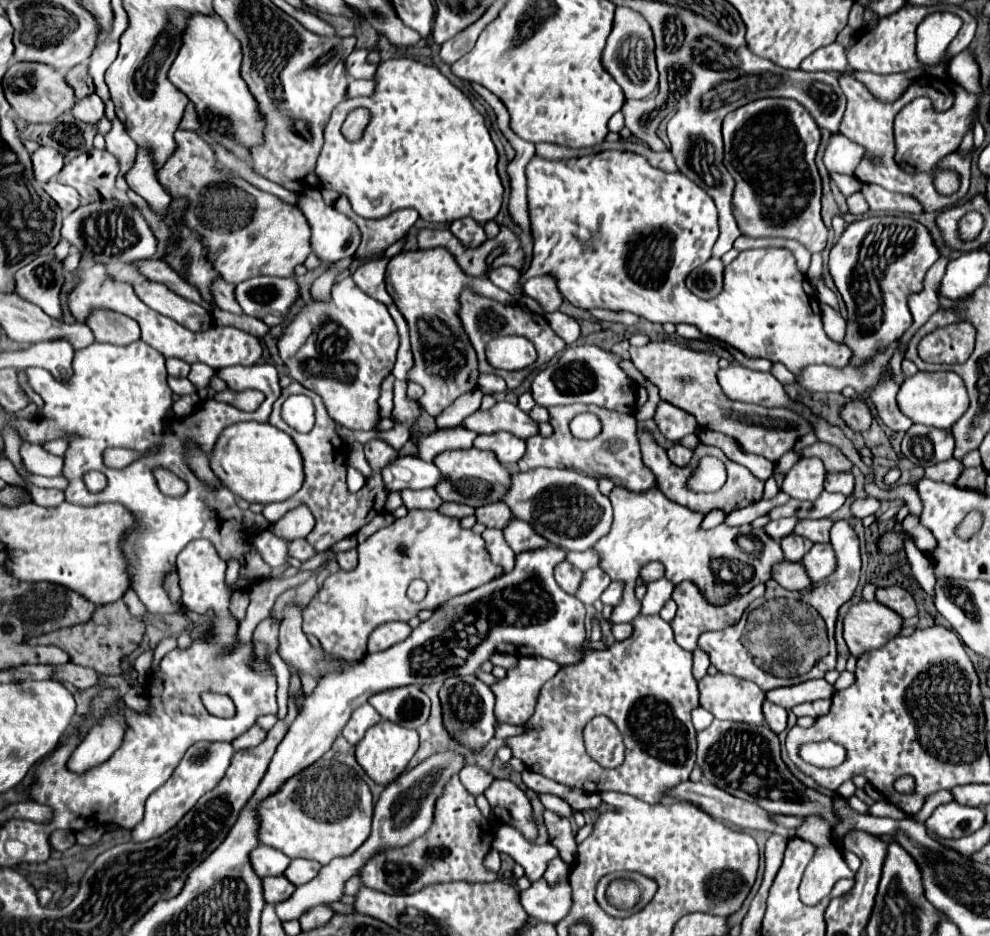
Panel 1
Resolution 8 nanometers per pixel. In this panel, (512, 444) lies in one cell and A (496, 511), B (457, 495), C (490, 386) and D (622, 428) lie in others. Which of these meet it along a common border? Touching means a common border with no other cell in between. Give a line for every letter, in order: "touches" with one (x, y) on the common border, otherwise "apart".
A: apart
B: touches (493, 455)
C: apart
D: touches (523, 454)

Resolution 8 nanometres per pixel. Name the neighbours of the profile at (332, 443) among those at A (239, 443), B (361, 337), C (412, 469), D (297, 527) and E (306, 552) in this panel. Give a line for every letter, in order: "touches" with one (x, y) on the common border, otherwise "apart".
A: touches (301, 461)
B: touches (318, 396)
C: touches (390, 463)
D: touches (297, 506)
E: touches (310, 544)

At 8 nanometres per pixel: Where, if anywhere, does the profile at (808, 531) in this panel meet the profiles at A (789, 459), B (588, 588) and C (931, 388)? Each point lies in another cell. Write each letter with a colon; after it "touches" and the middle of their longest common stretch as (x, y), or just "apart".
A: apart
B: apart
C: apart

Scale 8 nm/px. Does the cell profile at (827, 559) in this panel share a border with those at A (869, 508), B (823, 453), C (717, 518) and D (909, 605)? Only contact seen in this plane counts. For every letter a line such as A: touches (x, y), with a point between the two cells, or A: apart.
A: apart
B: apart
C: apart
D: apart

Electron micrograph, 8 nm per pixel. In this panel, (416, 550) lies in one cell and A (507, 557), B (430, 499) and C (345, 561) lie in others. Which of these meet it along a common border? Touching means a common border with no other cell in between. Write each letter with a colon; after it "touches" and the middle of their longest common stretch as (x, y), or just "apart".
A: touches (490, 555)
B: touches (423, 508)
C: touches (357, 562)

